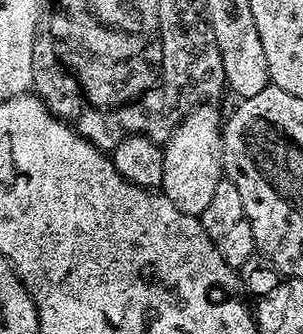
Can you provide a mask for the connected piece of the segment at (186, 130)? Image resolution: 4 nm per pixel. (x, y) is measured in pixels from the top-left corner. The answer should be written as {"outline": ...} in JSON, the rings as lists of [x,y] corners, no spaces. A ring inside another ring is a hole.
{"outline":[[[186,115],[178,124],[176,130],[164,141],[163,151],[163,182],[160,191],[164,192],[179,210],[195,217],[201,217],[203,210],[215,195],[215,186],[223,178],[223,165],[221,163],[221,134],[222,125],[217,124],[213,116]]]}

